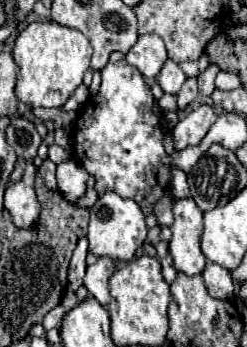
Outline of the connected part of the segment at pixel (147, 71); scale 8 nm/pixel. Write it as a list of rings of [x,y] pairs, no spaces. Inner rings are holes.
[[[141,34],[135,46],[125,54],[125,60],[145,78],[157,78],[163,62],[167,60],[167,50],[157,34]]]

